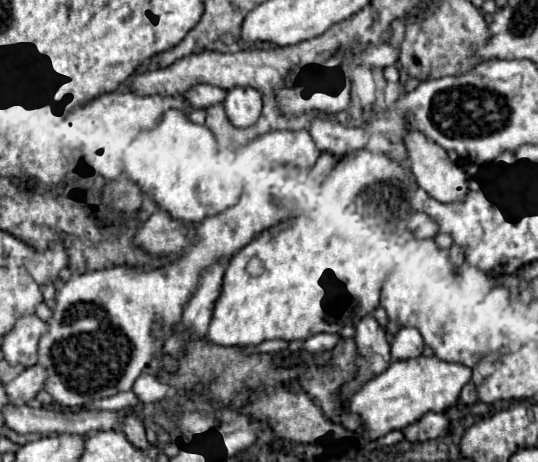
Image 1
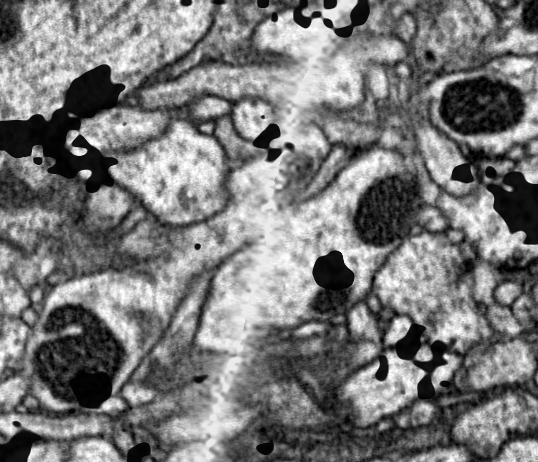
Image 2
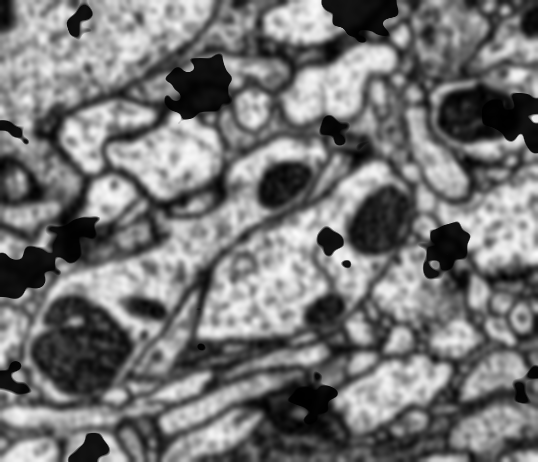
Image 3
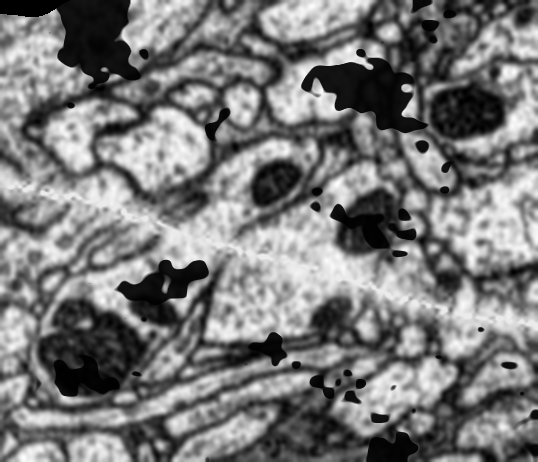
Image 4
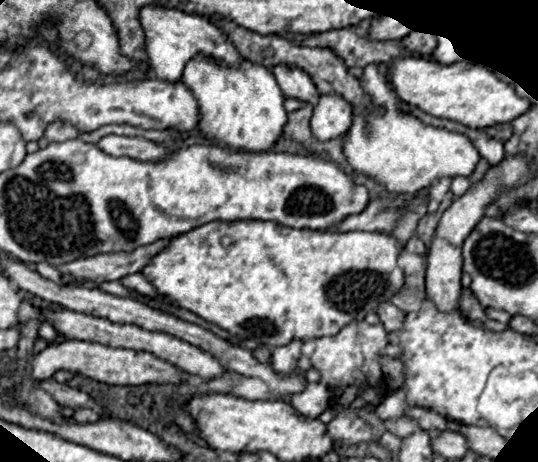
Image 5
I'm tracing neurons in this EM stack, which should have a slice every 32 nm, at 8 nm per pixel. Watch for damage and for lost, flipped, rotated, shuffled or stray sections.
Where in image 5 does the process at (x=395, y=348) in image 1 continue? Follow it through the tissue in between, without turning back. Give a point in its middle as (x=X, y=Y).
(x=314, y=400)

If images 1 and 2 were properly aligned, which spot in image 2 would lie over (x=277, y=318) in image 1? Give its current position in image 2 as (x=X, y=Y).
(x=265, y=304)

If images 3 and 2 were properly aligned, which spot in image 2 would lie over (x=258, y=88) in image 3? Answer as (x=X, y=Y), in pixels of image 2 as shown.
(x=257, y=97)

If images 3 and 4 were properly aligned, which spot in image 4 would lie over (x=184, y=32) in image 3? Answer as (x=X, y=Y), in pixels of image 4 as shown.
(x=175, y=30)

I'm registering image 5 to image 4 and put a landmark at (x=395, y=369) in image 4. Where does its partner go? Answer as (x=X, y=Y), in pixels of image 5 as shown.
(x=281, y=410)

